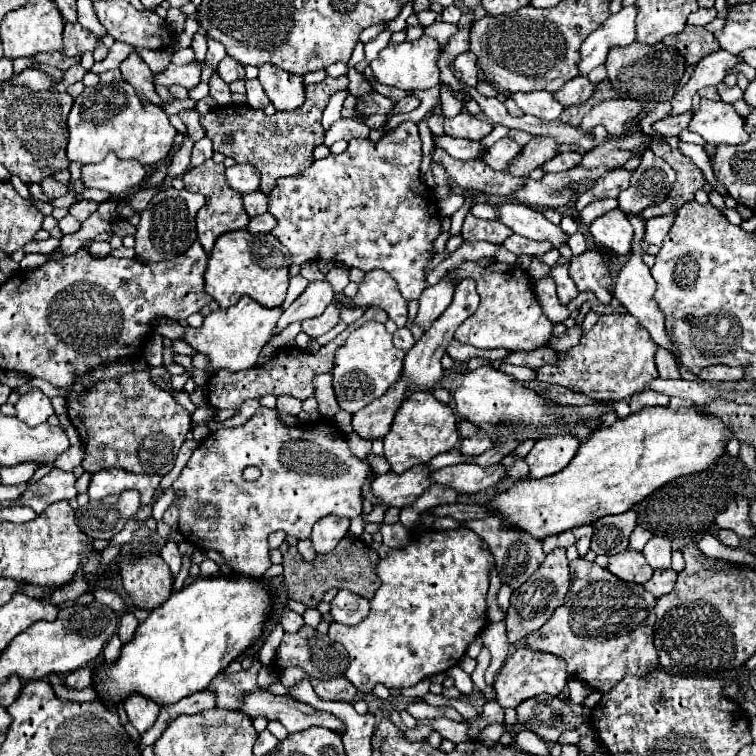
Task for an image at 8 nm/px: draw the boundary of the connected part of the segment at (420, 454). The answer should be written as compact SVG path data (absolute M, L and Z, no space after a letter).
M416 392L408 398L394 416L390 432L384 438L384 458L396 474L410 470L412 466L426 464L430 458L450 452L458 444L458 426L454 410L448 404L438 402L430 392Z

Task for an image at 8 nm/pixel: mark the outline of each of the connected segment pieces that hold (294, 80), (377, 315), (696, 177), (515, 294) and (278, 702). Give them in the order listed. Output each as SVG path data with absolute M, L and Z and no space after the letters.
M262 64L258 80L276 110L294 110L304 102L302 76L280 70L272 64Z
M366 308L366 312L362 314L362 318L354 324L350 324L342 334L336 336L336 340L328 342L326 346L322 346L316 354L308 354L304 350L298 348L286 348L282 352L278 352L274 358L270 358L270 362L266 366L256 366L250 370L242 370L238 374L230 374L230 370L220 370L218 374L212 374L208 378L208 402L214 408L240 408L244 404L244 400L250 398L262 398L266 394L274 394L274 396L294 396L298 400L306 400L310 396L314 396L314 374L324 374L330 372L330 364L334 360L334 352L338 350L338 346L344 342L344 338L348 338L348 334L352 334L362 322L368 320L378 320L378 322L386 322L388 314L382 312L380 308Z
M654 142L654 146L650 146L650 150L656 156L664 158L674 168L676 182L674 182L674 188L670 190L670 194L666 196L664 202L660 202L658 206L650 206L650 208L642 210L642 218L644 220L654 218L654 216L662 216L662 214L678 212L680 206L684 206L686 202L694 200L696 190L704 188L704 174L678 148L672 148L666 142Z
M464 262L462 266L450 270L450 278L474 278L480 294L478 310L470 318L466 318L466 322L462 322L460 332L454 336L458 342L476 348L506 348L510 352L528 352L548 346L554 324L544 316L526 270L516 264L502 262L492 262L488 266Z
M256 690L244 698L244 708L250 718L264 716L268 720L278 720L288 732L300 732L310 726L324 726L334 732L344 732L344 722L328 712L314 710L308 704L296 702L288 696L274 696L264 690Z

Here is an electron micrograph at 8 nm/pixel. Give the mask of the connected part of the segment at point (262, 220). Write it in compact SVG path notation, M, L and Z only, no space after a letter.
M266 212L266 214L262 214L262 216L250 218L250 224L248 224L248 232L252 232L252 234L270 232L274 226L276 226L276 220L274 220L274 216Z

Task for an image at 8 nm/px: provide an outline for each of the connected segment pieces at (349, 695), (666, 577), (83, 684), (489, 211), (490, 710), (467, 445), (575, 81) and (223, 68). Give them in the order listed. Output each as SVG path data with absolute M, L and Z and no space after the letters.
M340 676L340 678L332 678L332 680L312 680L316 694L322 700L336 700L336 702L348 702L354 704L358 700L358 694L354 690L354 686L350 686L350 680Z
M666 568L666 570L654 570L652 578L644 584L644 588L648 592L652 592L656 598L668 594L672 588L674 588L674 582L676 582L676 572L672 568Z
M86 666L86 668L78 668L78 670L70 672L70 674L64 678L64 686L66 686L66 688L78 688L78 690L92 686L92 684L90 684L90 682L92 682L92 670L94 670L92 666Z
M474 204L470 208L470 212L478 218L488 218L488 220L498 220L498 210L490 204Z
M486 700L482 716L470 724L470 736L478 736L482 728L486 728L488 724L502 724L504 722L504 710L494 702L494 700Z
M478 428L478 432L472 438L464 438L460 442L460 454L462 456L480 456L482 452L486 452L488 448L492 448L492 438L486 430Z
M576 76L570 82L566 82L554 96L560 100L564 106L574 106L586 102L594 92L594 86L586 76Z
M226 56L220 64L218 64L218 74L222 76L224 82L234 82L234 80L244 80L246 74L244 74L244 66L240 62L236 62L234 58Z

